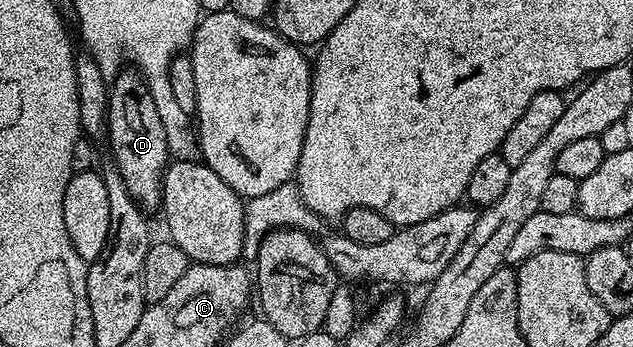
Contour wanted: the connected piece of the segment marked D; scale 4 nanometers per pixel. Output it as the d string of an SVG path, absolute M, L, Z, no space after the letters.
M138 72L127 73L116 74L110 83L105 138L111 141L111 154L115 157L113 166L119 170L129 196L143 208L158 207L163 201L163 172L169 165L165 128L161 128L161 116L157 116L157 104L153 104L153 96L143 75Z

